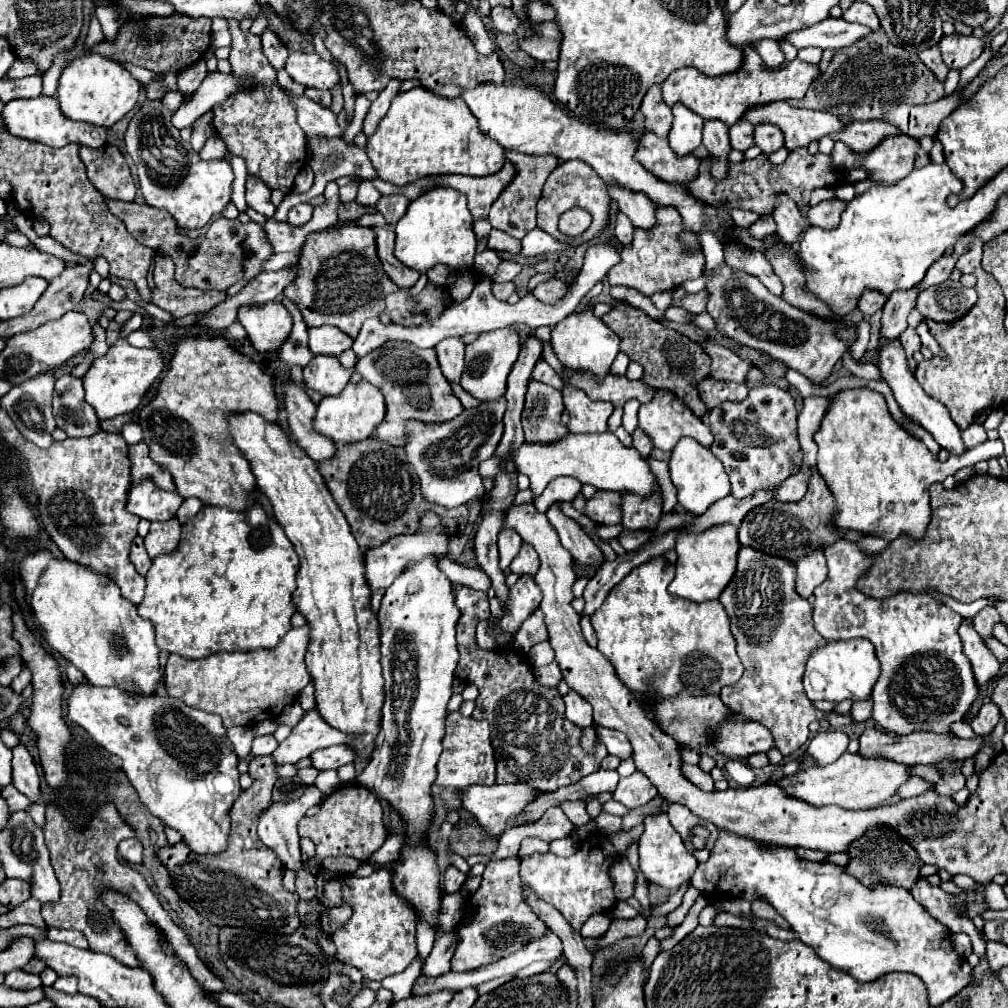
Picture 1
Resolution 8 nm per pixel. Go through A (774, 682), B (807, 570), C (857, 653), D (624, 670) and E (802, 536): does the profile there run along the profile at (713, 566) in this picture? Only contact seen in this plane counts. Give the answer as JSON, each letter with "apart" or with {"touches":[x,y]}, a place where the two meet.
{"A":{"touches":[734,572]},"B":"apart","C":"apart","D":{"touches":[685,597]},"E":{"touches":[737,536]}}

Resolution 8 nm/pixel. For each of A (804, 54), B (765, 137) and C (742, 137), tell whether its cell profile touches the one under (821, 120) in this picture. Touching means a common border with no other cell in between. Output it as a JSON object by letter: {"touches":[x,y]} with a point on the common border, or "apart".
{"A":"apart","B":{"touches":[777,126]},"C":{"touches":[748,121]}}

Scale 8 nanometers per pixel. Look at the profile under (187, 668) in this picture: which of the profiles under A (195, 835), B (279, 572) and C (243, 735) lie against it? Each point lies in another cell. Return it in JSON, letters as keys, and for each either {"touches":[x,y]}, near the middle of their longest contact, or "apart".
{"A":{"touches":[197,708]},"B":{"touches":[232,651]},"C":{"touches":[240,725]}}

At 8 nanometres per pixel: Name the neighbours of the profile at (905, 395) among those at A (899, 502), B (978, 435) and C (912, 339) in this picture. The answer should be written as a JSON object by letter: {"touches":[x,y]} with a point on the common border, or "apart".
{"A":{"touches":[958,454]},"B":{"touches":[962,440]},"C":{"touches":[903,347]}}

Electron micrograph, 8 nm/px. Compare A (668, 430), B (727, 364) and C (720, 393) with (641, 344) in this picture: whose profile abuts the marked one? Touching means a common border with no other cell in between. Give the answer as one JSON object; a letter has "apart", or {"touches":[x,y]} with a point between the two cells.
{"A":{"touches":[682,401]},"B":{"touches":[709,358]},"C":{"touches":[700,394]}}

